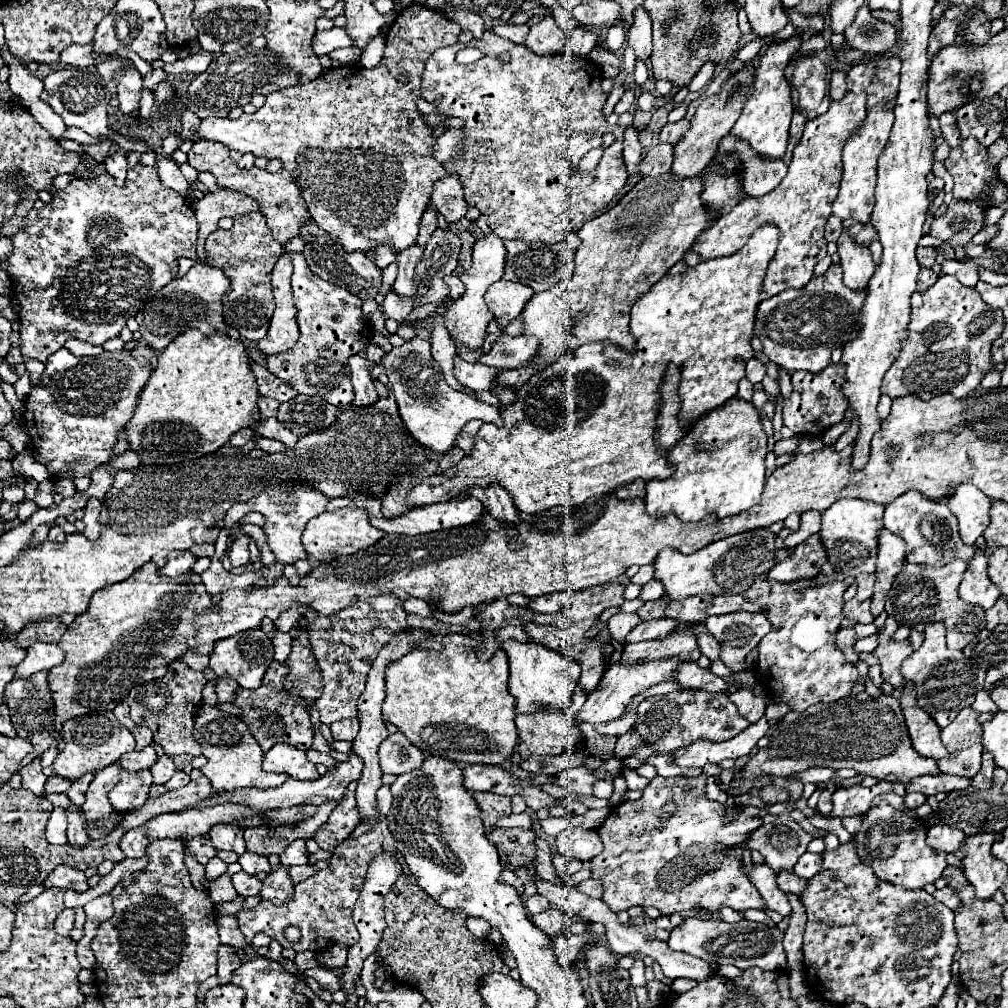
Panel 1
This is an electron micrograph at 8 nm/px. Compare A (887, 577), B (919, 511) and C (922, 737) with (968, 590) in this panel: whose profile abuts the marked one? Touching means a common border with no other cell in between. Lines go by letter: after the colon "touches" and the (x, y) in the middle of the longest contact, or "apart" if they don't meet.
A: apart
B: touches (973, 555)
C: apart

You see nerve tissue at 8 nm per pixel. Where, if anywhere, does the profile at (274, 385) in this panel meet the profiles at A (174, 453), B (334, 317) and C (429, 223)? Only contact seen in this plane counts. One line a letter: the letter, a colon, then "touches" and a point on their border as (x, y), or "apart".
A: touches (255, 379)
B: touches (282, 380)
C: apart

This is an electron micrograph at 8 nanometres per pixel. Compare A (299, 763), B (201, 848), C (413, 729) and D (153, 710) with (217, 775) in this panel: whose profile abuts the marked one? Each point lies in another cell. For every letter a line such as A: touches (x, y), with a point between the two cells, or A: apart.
A: touches (271, 771)
B: apart
C: apart
D: touches (193, 730)

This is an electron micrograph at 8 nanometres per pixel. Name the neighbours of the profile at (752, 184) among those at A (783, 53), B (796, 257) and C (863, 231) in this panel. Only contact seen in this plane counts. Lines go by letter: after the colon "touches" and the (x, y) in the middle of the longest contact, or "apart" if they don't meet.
A: touches (753, 149)
B: touches (772, 190)
C: apart

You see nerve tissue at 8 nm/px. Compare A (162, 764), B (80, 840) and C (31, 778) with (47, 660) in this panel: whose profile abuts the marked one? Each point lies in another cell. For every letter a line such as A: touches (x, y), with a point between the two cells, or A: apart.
A: apart
B: apart
C: apart

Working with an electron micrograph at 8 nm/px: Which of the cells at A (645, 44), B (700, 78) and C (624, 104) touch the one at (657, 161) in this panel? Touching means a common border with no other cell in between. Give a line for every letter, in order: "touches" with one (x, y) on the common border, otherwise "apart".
A: apart
B: apart
C: apart

